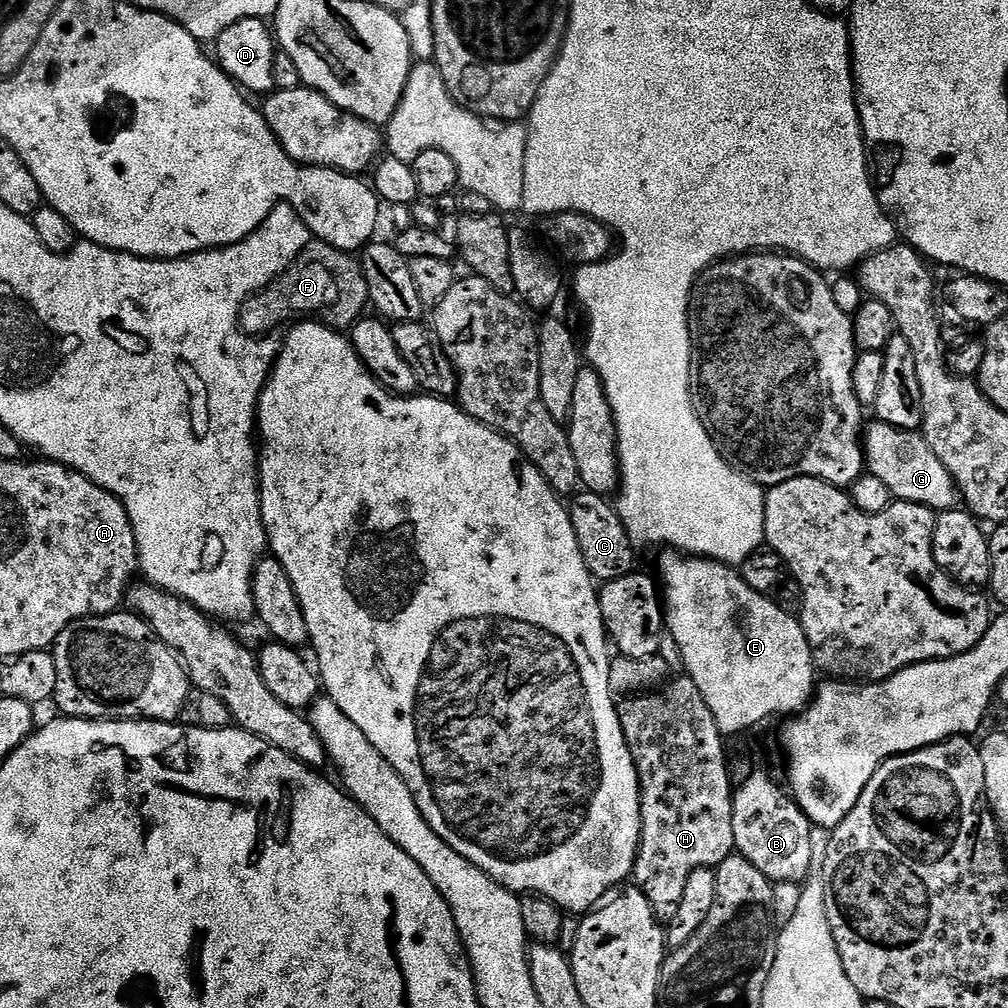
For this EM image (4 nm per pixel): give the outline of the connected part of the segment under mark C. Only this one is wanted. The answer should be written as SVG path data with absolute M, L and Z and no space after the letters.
M587 490L577 491L571 500L568 513L574 526L574 538L578 538L582 562L586 562L586 570L590 570L593 580L607 582L630 574L637 567L637 549L630 534L626 534L626 526L616 512L613 501L607 495Z

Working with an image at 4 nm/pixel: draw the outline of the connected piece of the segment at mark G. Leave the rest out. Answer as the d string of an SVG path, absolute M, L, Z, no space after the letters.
M879 422L870 424L862 432L867 471L874 478L879 478L892 491L897 501L925 504L933 510L952 510L957 507L958 493L954 478L950 478L950 470L946 470L946 466L938 462L938 454L930 450L919 431L907 432Z

